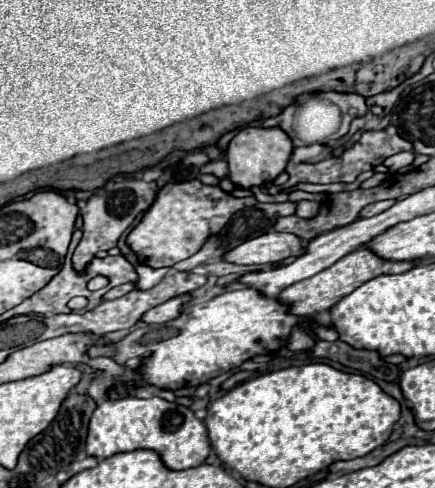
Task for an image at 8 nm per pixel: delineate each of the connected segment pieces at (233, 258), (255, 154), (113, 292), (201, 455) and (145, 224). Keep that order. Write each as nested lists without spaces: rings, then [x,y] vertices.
[[[269,231],[259,237],[243,241],[235,249],[227,251],[223,259],[237,265],[269,265],[269,263],[281,263],[287,257],[297,257],[301,253],[303,249],[299,237],[291,233]]]
[[[245,127],[235,135],[227,149],[227,161],[229,161],[229,177],[237,187],[255,187],[269,181],[275,181],[279,173],[285,171],[285,165],[293,153],[293,143],[289,135],[279,127]]]
[[[129,282],[126,284],[123,284],[121,286],[117,286],[115,288],[112,288],[110,291],[108,291],[104,296],[103,296],[103,300],[113,300],[116,298],[119,298],[127,293],[129,293],[130,291],[134,290],[135,288],[135,283],[136,282]]]
[[[123,397],[117,401],[101,401],[93,411],[87,435],[87,455],[97,459],[107,459],[117,453],[135,451],[135,449],[153,449],[161,455],[163,463],[169,469],[189,469],[205,463],[211,445],[207,437],[207,427],[189,407],[169,403],[161,397],[139,399],[139,397]]]
[[[191,179],[191,181],[183,181],[183,183],[167,183],[167,185],[163,185],[159,189],[157,199],[145,211],[143,219],[127,235],[127,245],[135,251],[139,263],[143,263],[143,265],[149,265],[149,267],[173,267],[177,261],[183,261],[183,259],[191,257],[193,253],[197,253],[207,237],[217,235],[225,227],[225,223],[231,219],[231,215],[235,211],[251,207],[251,205],[255,205],[255,197],[239,199],[239,197],[233,197],[231,193],[225,193],[219,185],[203,185],[199,179]]]

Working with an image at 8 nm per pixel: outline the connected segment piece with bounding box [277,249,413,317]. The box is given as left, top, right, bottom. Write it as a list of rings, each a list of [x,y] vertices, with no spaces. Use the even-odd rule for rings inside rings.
[[[357,249],[355,253],[347,253],[347,257],[341,257],[335,265],[319,271],[317,275],[309,277],[309,279],[303,279],[295,285],[289,285],[287,289],[283,289],[279,295],[277,295],[277,301],[287,305],[289,307],[289,313],[291,315],[297,315],[297,317],[311,317],[315,313],[321,313],[321,311],[329,311],[339,299],[343,299],[345,295],[349,295],[351,291],[355,291],[359,285],[363,285],[365,281],[377,277],[377,275],[391,275],[391,273],[405,273],[413,267],[413,263],[407,263],[407,261],[385,261],[385,259],[379,259],[377,255],[373,255],[369,249]]]

